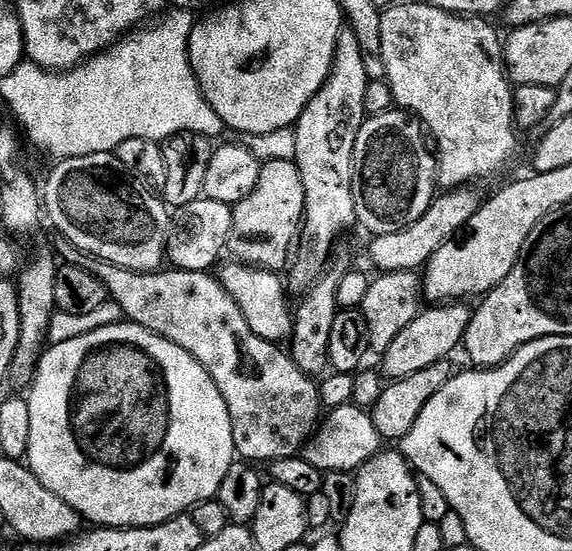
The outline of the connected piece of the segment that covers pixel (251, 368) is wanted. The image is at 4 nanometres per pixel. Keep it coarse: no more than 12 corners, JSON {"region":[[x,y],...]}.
{"region":[[60,237],[126,321],[185,348],[240,459],[294,458],[316,379],[261,340],[218,277],[121,268]]}

